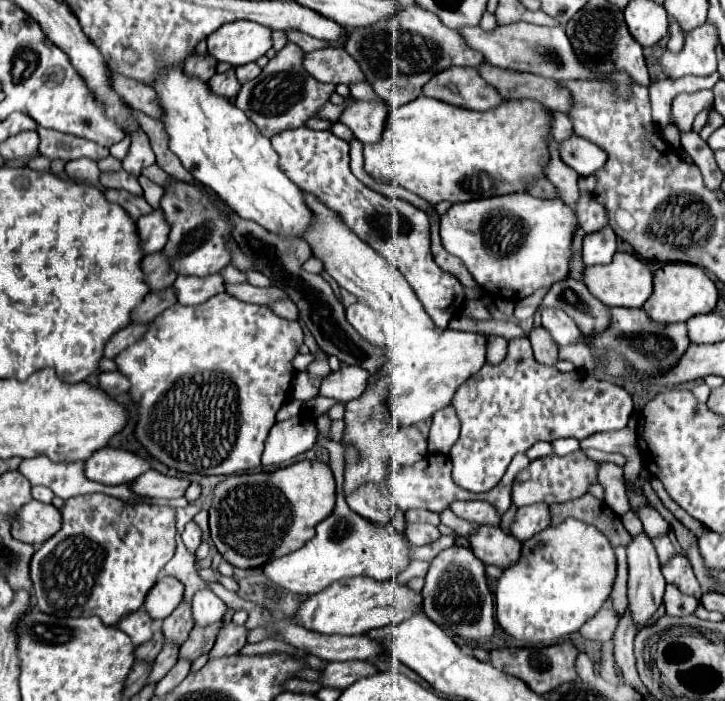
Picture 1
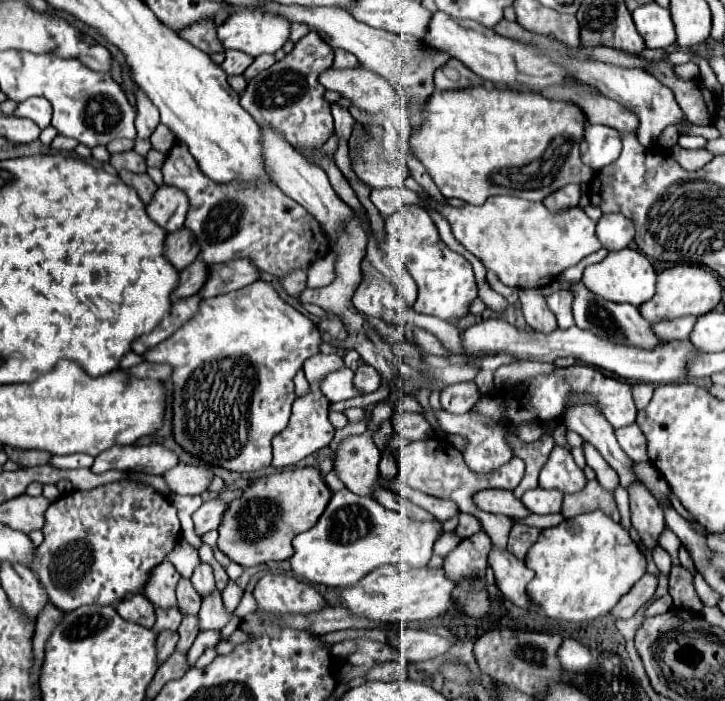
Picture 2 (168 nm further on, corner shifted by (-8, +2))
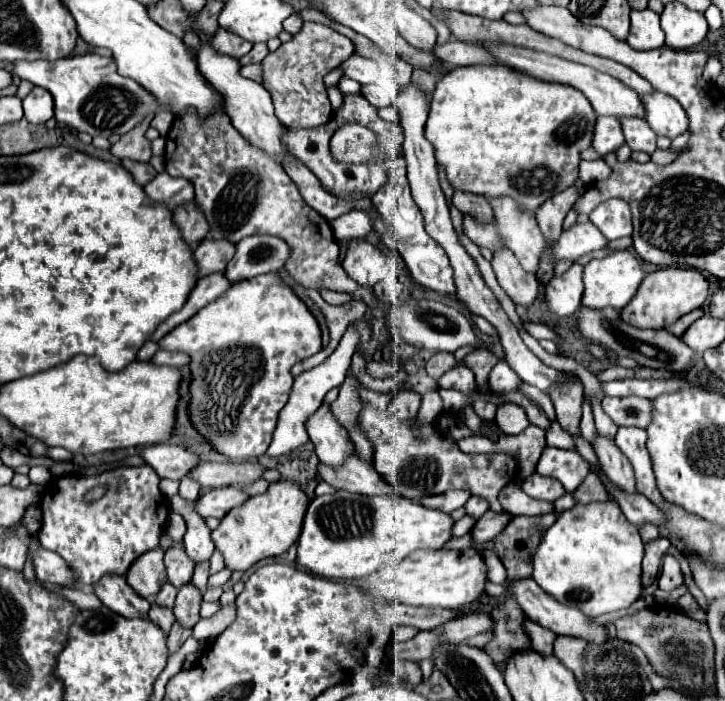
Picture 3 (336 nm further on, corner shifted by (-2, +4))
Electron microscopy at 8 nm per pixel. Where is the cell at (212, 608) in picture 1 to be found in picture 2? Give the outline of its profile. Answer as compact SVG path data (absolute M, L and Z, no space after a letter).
M202 561L202 563L194 569L194 573L192 573L192 583L194 583L194 587L196 587L196 591L198 591L200 595L206 595L206 593L214 591L216 585L214 585L212 567Z

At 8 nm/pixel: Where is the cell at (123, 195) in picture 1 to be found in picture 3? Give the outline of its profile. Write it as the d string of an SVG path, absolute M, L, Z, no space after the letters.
M122 159L120 161L122 163L122 167L128 171L128 173L132 173L132 177L134 177L134 181L138 183L138 185L148 185L154 177L156 177L156 171L148 165L148 163L136 163L136 161L130 161L130 159Z

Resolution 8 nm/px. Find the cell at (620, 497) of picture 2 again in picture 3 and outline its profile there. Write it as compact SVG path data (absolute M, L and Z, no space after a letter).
M586 401L582 403L582 418L580 421L580 429L582 436L588 441L592 442L596 437L597 431L595 428L592 408Z

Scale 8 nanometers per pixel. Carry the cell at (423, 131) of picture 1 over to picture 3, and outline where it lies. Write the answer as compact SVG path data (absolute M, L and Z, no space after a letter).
M470 65L470 67L456 67L448 71L434 89L432 95L432 109L430 117L426 123L426 139L434 145L436 161L440 167L446 171L446 179L452 185L454 191L462 193L472 193L472 195L484 195L484 197L502 197L510 195L512 199L518 199L522 207L530 207L530 211L536 211L546 199L556 195L558 191L568 189L576 179L578 179L578 163L580 163L580 151L590 147L590 139L594 133L594 123L596 123L596 113L586 101L586 97L574 87L558 85L558 83L538 83L538 79L526 79L526 75L514 75L514 71L506 71L506 67L494 67L494 65Z

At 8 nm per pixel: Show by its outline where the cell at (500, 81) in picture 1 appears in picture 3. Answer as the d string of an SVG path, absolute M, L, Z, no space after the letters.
M620 117L622 131L626 137L626 145L630 145L632 151L646 151L652 153L656 149L656 133L650 131L648 123L640 117Z

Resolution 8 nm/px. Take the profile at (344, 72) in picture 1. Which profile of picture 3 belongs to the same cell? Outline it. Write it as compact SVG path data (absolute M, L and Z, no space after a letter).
M346 123L334 133L330 141L330 153L338 163L380 161L378 135L364 125Z

